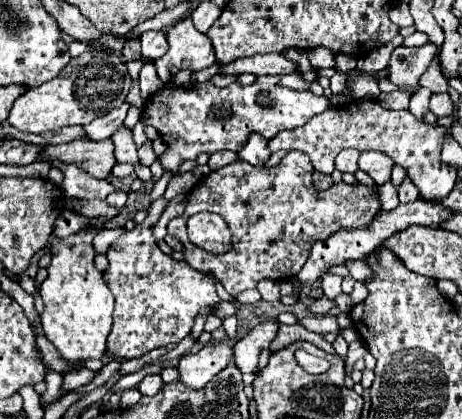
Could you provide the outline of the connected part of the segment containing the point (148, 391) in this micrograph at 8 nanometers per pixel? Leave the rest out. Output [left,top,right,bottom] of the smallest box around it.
[137,374,163,396]

